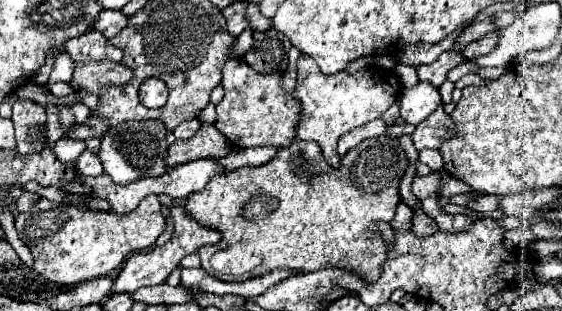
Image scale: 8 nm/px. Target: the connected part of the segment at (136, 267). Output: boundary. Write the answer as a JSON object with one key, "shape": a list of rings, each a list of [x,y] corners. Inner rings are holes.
{"shape":[[[176,204],[176,206],[172,208],[170,216],[172,216],[172,220],[174,220],[174,234],[172,234],[170,242],[164,244],[164,246],[160,246],[160,248],[156,246],[156,248],[152,248],[152,250],[148,250],[148,252],[136,252],[136,254],[132,254],[132,256],[124,262],[120,274],[118,274],[116,282],[114,282],[114,294],[118,294],[118,292],[136,292],[136,290],[142,288],[142,286],[164,284],[166,278],[170,276],[170,272],[180,264],[180,260],[182,260],[184,256],[188,256],[188,254],[192,254],[192,252],[198,252],[202,246],[216,244],[216,242],[222,238],[218,230],[208,228],[208,226],[202,226],[200,222],[196,222],[194,216],[188,214],[182,204]]]}

